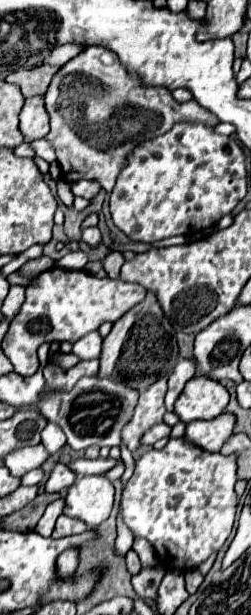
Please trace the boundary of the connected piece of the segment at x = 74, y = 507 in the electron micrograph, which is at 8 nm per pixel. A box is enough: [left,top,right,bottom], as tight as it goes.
[63,475,115,527]

